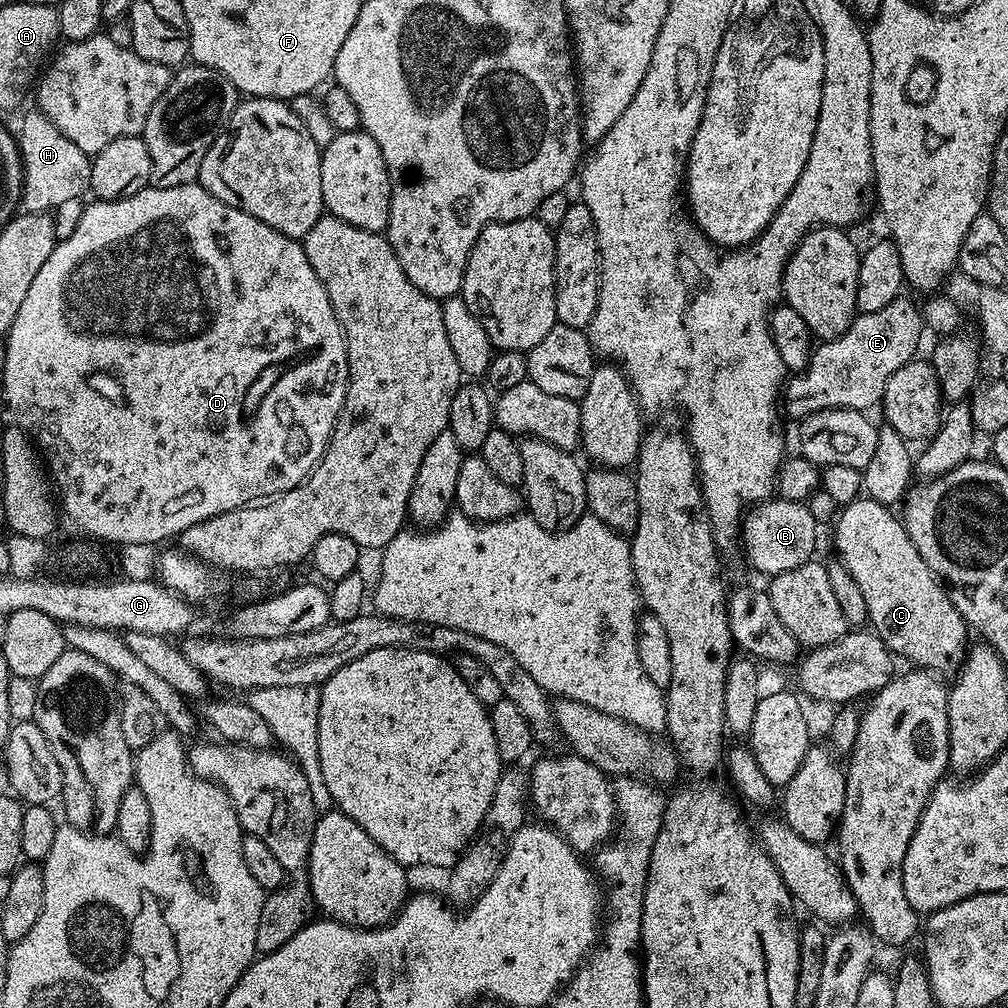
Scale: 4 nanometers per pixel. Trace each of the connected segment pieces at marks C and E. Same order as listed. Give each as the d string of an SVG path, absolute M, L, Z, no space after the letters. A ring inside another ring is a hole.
M861 498L843 505L834 521L836 528L835 555L844 564L847 571L862 590L869 610L868 621L871 631L882 638L888 651L897 657L905 656L909 665L933 674L940 672L955 673L964 662L966 649L969 647L970 629L958 614L954 602L950 602L948 589L936 579L935 574L922 562L922 554L910 542L908 532L891 507L879 504L867 498Z
M907 298L890 302L890 306L877 312L857 315L841 336L817 343L804 371L787 381L782 392L783 411L803 418L827 408L869 410L875 404L877 407L883 401L886 382L917 355L920 331L925 328L921 309Z

